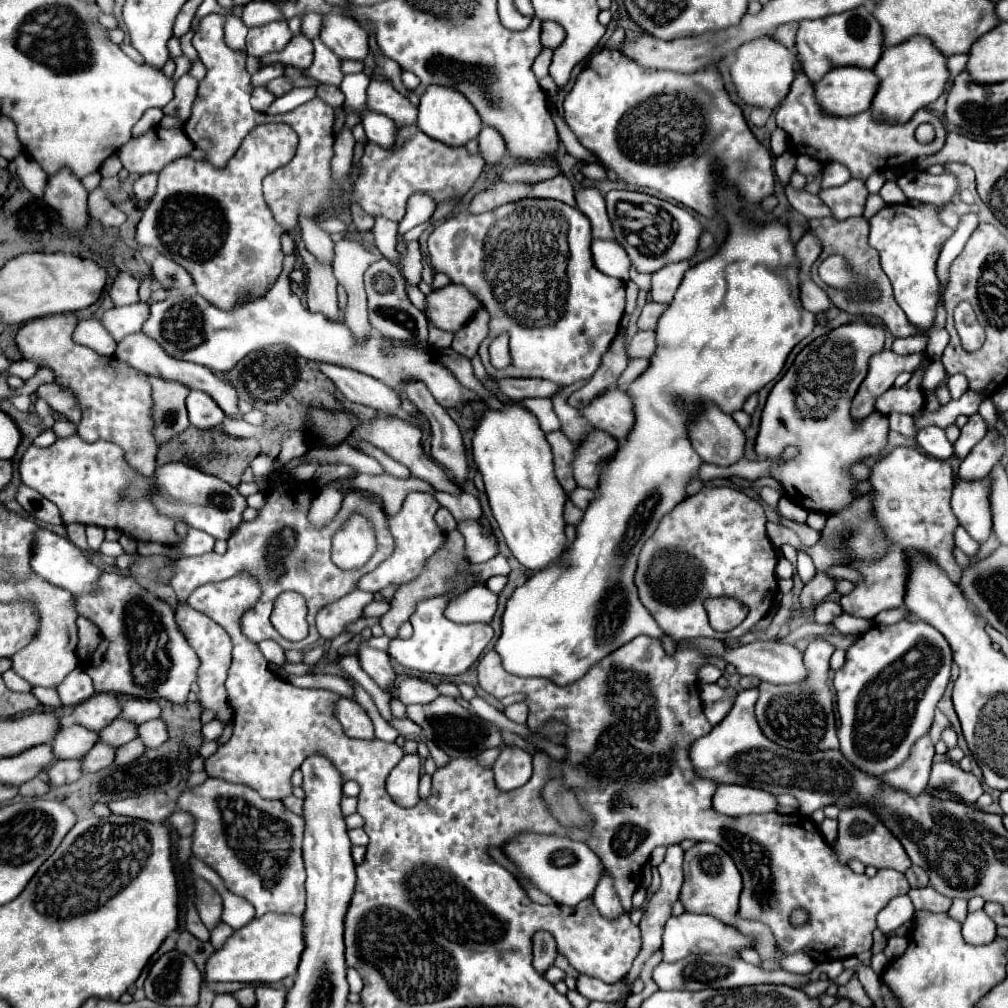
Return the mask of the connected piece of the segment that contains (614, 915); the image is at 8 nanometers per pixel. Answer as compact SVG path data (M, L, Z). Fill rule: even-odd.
M604 871L602 883L598 883L598 887L596 887L594 895L592 895L592 901L594 901L594 905L598 907L600 915L606 917L606 919L618 919L620 915L626 913L624 907L620 905L620 899L618 899L612 883L610 883L608 871Z

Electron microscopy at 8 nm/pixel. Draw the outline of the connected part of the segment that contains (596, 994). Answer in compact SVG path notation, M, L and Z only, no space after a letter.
M578 975L576 979L576 989L578 993L582 993L584 997L588 997L590 1001L620 1001L622 995L622 981L614 983L614 985L606 985L604 981L596 979L596 977L588 977L588 975Z

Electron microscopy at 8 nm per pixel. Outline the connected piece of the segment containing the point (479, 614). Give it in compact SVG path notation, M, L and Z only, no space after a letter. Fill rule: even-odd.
M486 585L464 591L446 607L446 617L456 623L490 623L498 609L498 595Z

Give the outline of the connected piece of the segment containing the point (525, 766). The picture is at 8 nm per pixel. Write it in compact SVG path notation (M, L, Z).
M504 747L492 767L498 789L510 791L532 777L532 755L520 747Z

